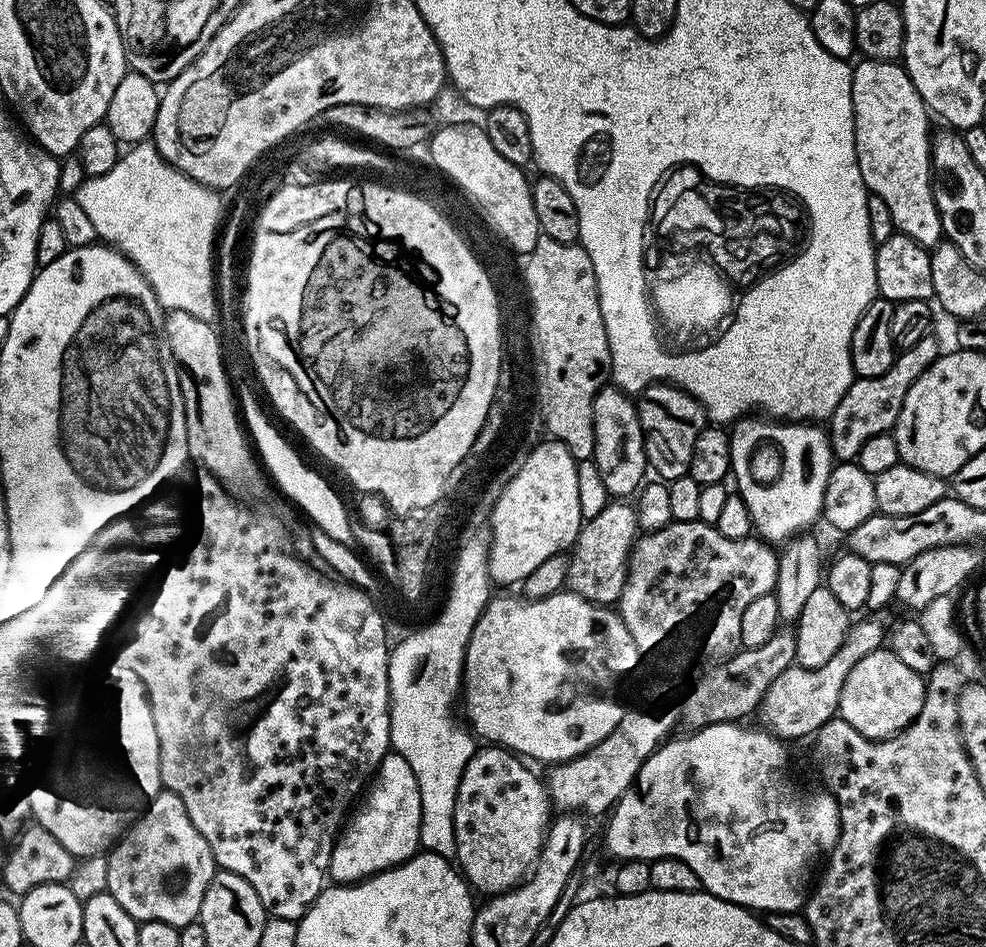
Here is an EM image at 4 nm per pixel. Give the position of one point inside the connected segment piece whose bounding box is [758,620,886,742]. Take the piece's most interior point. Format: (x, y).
(801, 700)

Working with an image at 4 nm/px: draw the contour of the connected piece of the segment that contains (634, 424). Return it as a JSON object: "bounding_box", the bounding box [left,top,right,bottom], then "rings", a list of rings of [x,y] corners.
{"bounding_box":[591,386,649,497],"rings":[[[605,386],[596,395],[594,400],[594,450],[591,460],[598,468],[609,497],[635,497],[645,483],[644,472],[649,471],[648,455],[644,449],[644,435],[638,418],[636,400],[621,388]]]}

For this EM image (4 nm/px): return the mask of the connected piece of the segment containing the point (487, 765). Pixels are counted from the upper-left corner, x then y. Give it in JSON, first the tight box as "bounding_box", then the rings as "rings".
{"bounding_box":[454,746,554,898],"rings":[[[480,746],[458,782],[454,860],[469,885],[477,893],[485,892],[488,898],[520,884],[532,872],[543,850],[554,805],[548,799],[547,783],[527,766],[517,753],[503,746]]]}

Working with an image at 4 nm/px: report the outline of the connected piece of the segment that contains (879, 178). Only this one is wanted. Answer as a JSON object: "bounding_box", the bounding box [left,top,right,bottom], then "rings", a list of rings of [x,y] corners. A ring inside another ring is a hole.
{"bounding_box":[852,59,942,248],"rings":[[[861,59],[852,69],[852,101],[854,102],[854,134],[858,166],[864,186],[871,195],[882,198],[894,218],[896,232],[914,238],[923,248],[936,247],[942,239],[940,215],[932,197],[932,138],[928,132],[930,113],[924,99],[918,94],[908,72],[891,60]]]}

